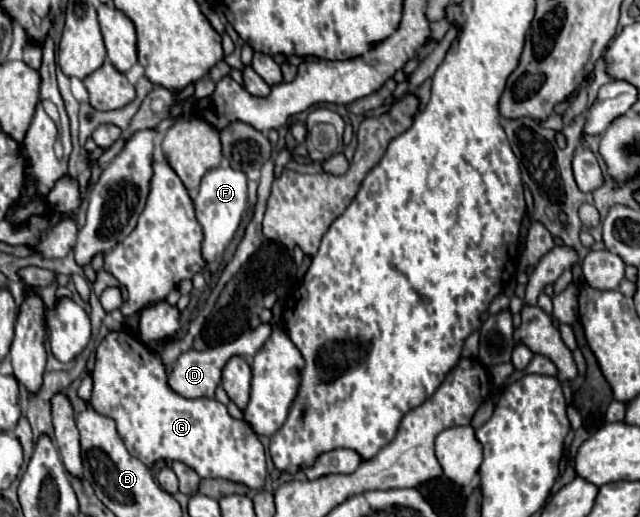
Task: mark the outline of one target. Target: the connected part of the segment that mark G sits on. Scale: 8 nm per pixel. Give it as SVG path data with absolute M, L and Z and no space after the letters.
M110 332L96 352L96 366L92 370L94 390L90 398L90 406L112 418L116 422L118 434L126 444L128 452L142 460L146 466L152 466L156 460L180 460L190 466L200 478L224 478L230 482L238 482L248 486L250 490L264 488L266 482L266 454L258 436L252 432L250 424L244 420L236 420L228 414L226 406L214 398L196 398L188 400L178 396L168 388L168 376L164 364L158 356L154 356L140 340L130 336L128 332Z

